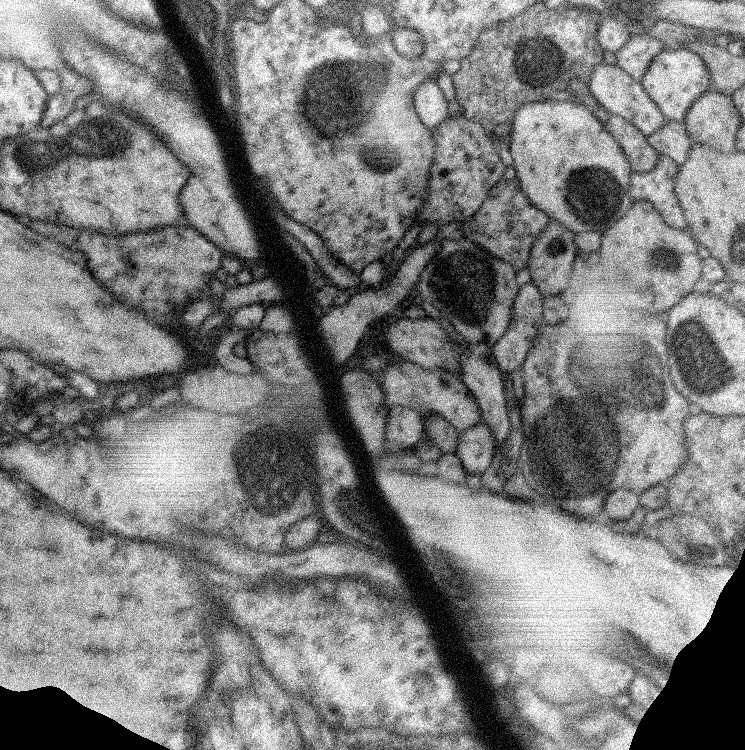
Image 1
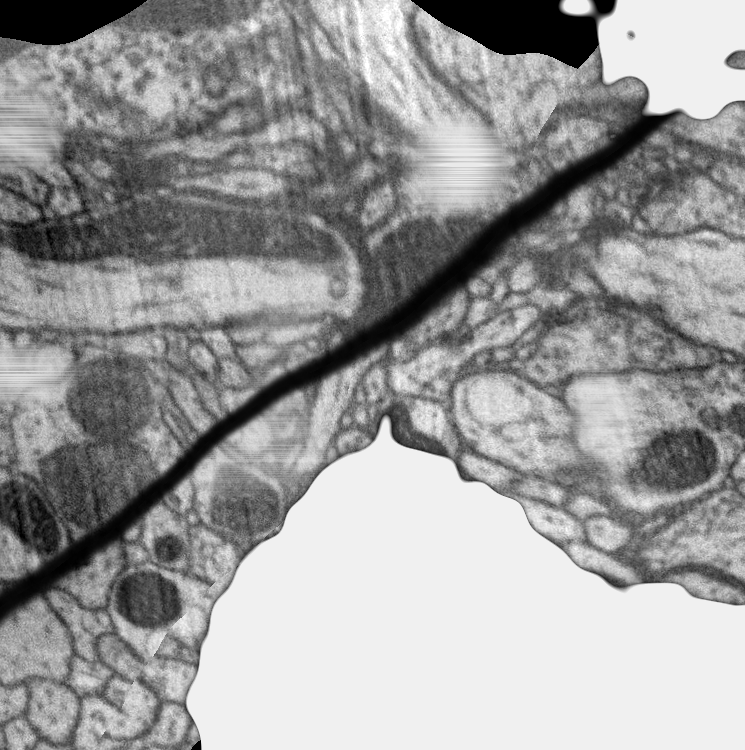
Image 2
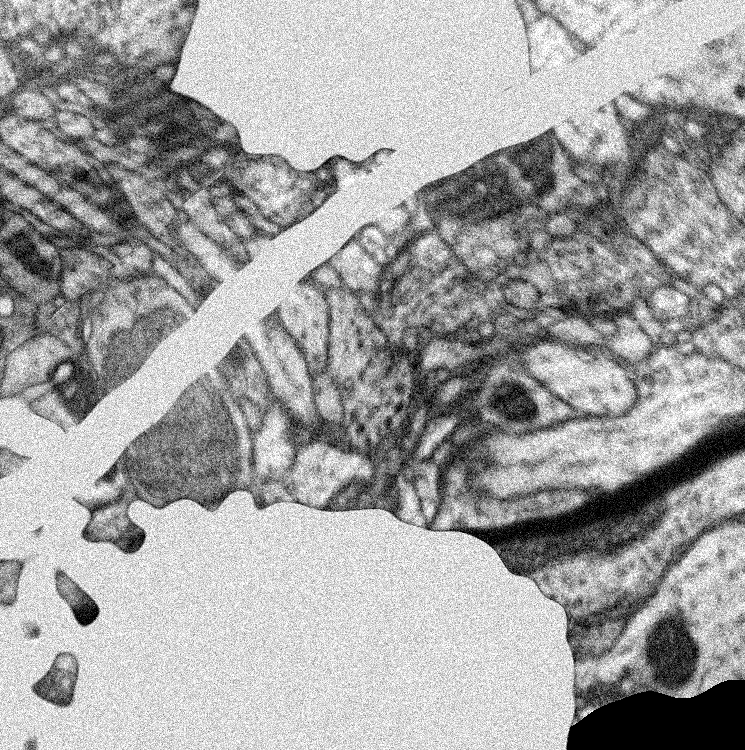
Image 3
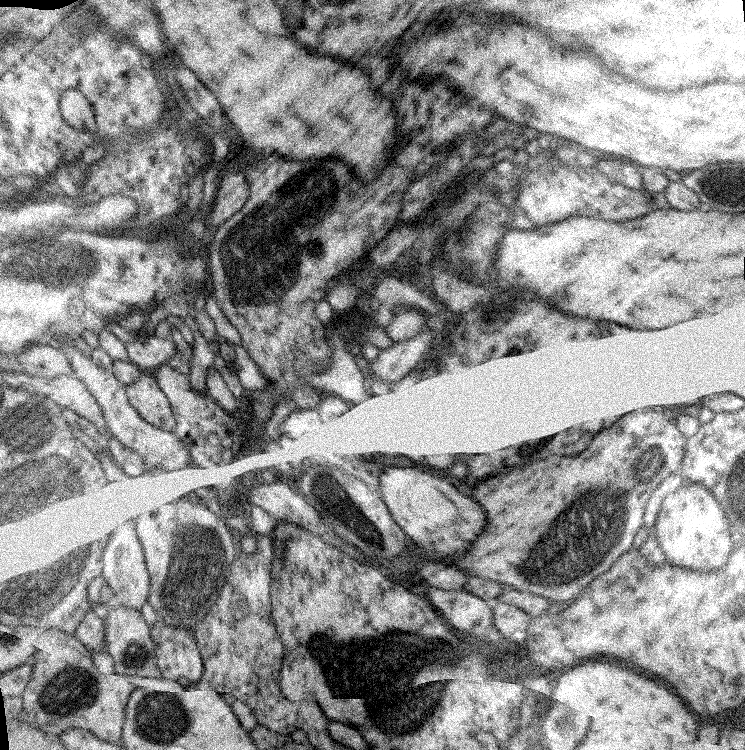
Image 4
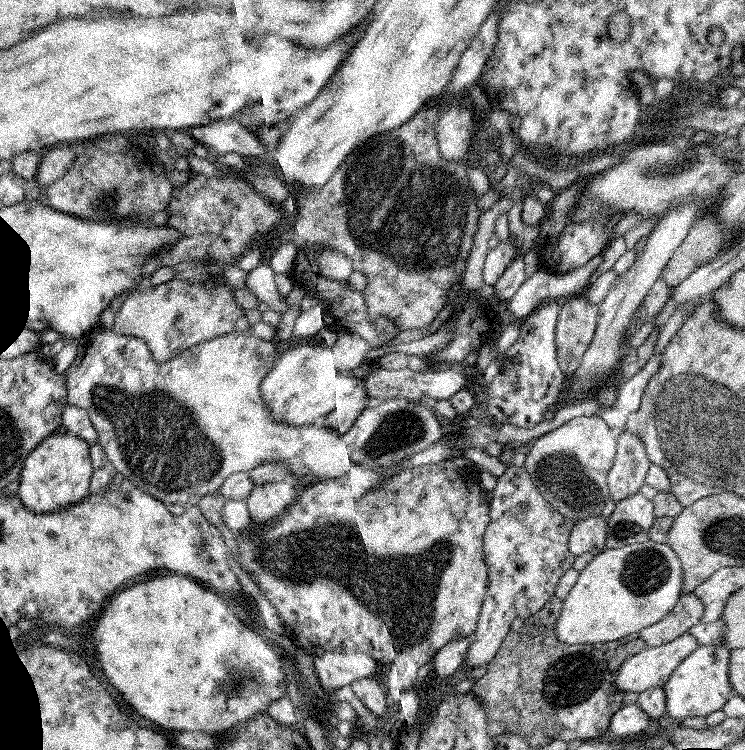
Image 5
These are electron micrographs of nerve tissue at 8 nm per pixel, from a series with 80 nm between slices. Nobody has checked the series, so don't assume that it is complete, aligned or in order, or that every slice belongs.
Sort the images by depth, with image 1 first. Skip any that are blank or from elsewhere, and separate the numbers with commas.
1, 2, 4, 5, 3

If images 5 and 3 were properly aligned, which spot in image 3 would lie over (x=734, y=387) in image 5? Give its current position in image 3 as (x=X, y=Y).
(x=129, y=317)

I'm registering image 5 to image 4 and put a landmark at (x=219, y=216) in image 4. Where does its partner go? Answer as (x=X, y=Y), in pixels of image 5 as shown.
(x=473, y=155)

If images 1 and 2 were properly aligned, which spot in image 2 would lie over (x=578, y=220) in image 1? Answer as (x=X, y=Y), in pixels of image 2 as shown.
(x=149, y=573)

